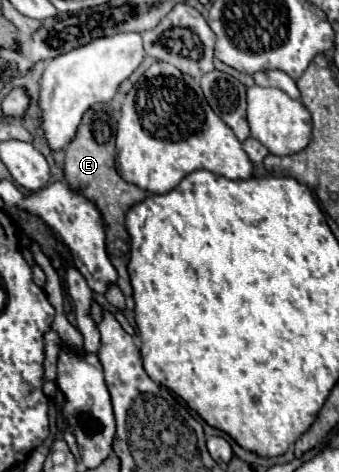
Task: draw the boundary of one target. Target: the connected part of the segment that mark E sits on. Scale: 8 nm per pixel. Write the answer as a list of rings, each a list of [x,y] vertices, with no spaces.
[[[98,103],[90,107],[82,117],[82,123],[78,127],[74,141],[66,147],[64,179],[72,191],[80,191],[86,199],[90,199],[98,207],[104,219],[104,225],[108,227],[108,231],[112,231],[112,235],[106,235],[108,257],[118,271],[118,287],[122,289],[126,297],[132,297],[132,287],[130,287],[130,279],[126,271],[128,257],[130,257],[130,237],[124,227],[124,215],[132,205],[140,203],[146,197],[146,193],[140,187],[120,179],[114,167],[114,161],[112,161],[114,159],[112,157],[112,131],[116,133],[116,115],[110,109],[110,105]]]

